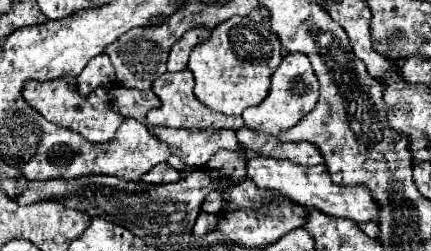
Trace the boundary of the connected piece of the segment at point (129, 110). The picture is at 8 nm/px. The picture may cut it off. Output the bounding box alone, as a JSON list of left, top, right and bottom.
[110,87,158,123]

